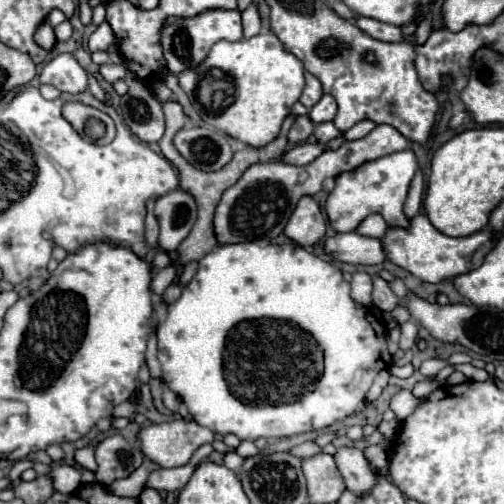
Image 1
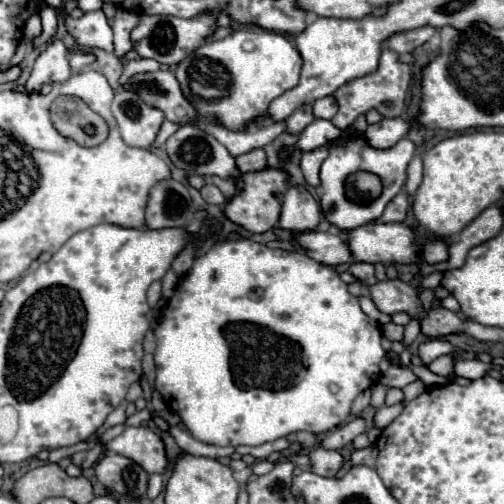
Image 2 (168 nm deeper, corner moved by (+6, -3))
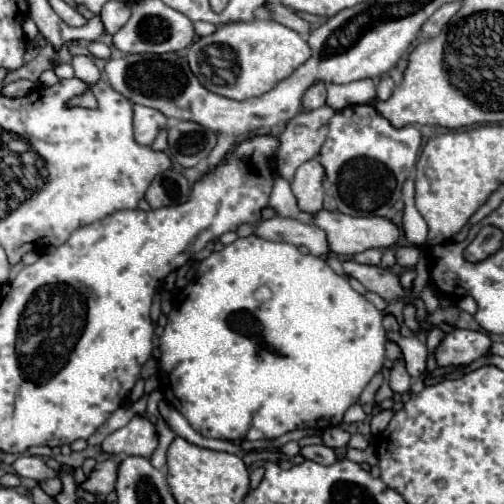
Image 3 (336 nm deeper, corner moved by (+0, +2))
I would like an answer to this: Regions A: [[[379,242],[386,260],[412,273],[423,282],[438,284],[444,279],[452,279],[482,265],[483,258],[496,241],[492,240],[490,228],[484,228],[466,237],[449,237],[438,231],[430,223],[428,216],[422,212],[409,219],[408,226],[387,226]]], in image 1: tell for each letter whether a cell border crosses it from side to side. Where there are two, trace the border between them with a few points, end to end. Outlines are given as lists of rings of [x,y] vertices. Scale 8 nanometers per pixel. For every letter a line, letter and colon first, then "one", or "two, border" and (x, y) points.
A: one

